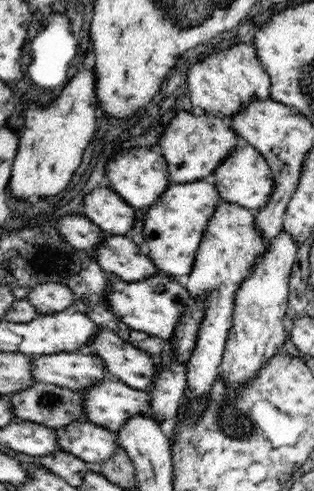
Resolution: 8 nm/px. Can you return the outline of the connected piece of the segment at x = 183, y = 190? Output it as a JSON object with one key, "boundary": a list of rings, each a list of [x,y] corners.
{"boundary":[[[210,180],[173,183],[146,212],[143,225],[144,248],[154,266],[168,276],[189,275],[210,219],[222,198]]]}

